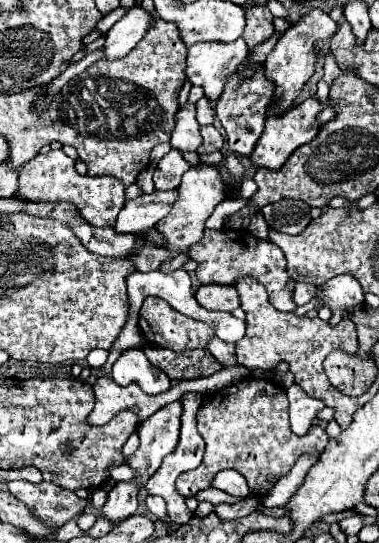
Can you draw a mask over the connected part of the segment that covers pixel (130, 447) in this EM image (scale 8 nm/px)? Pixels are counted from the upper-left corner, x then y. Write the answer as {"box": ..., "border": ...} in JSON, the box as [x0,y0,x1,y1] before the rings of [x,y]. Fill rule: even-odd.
{"box":[122,431,140,462],"border":[[[135,431],[131,434],[126,444],[124,444],[122,448],[122,456],[124,456],[124,462],[128,462],[128,460],[130,460],[130,456],[132,456],[132,454],[138,450],[139,445],[140,439],[137,431]]]}

